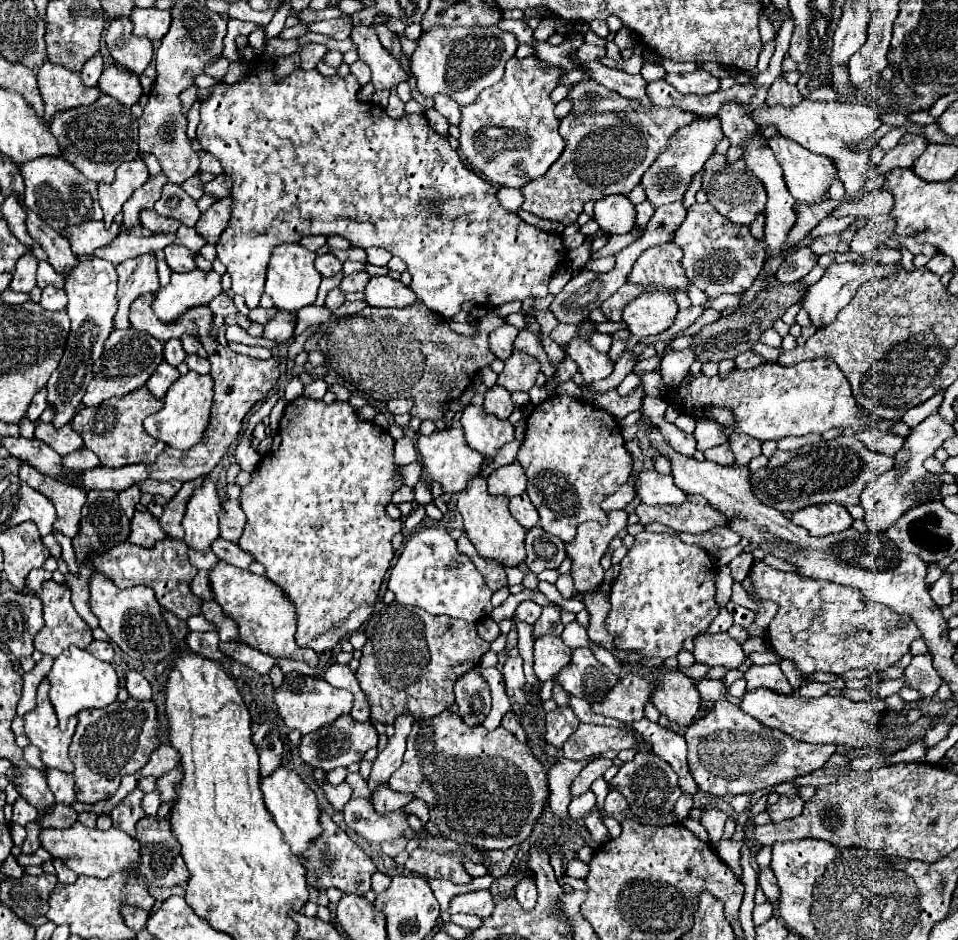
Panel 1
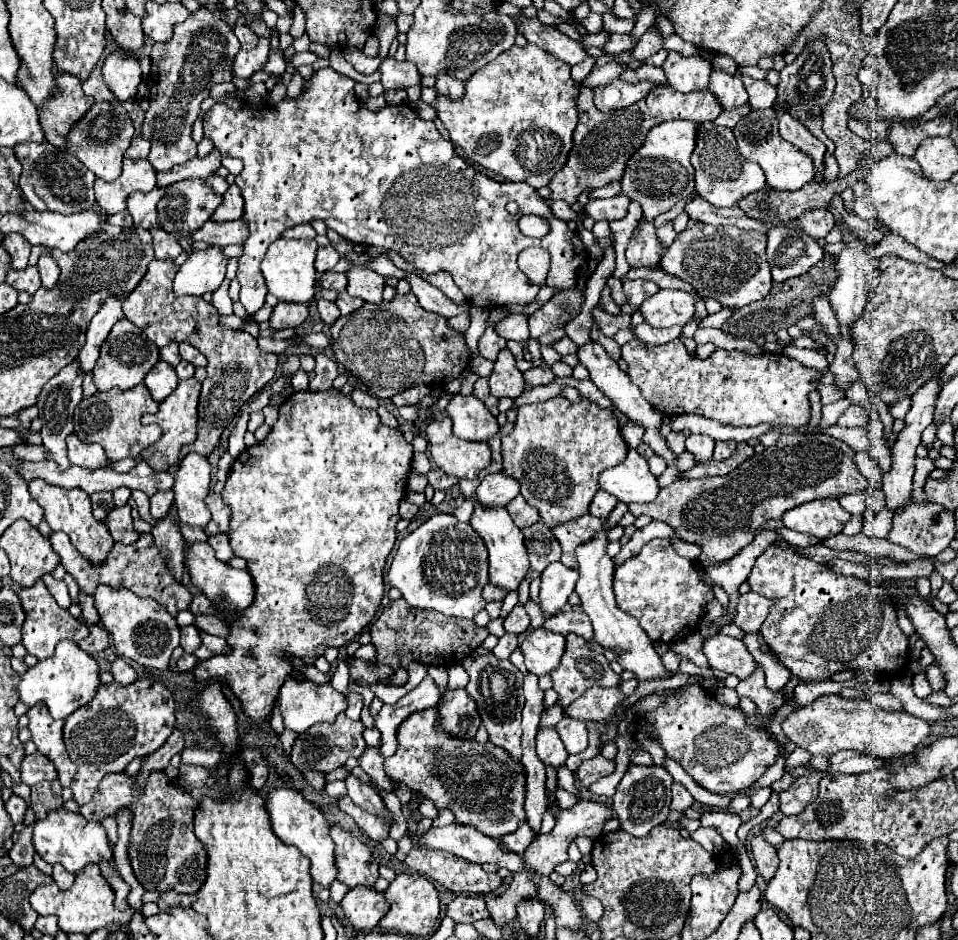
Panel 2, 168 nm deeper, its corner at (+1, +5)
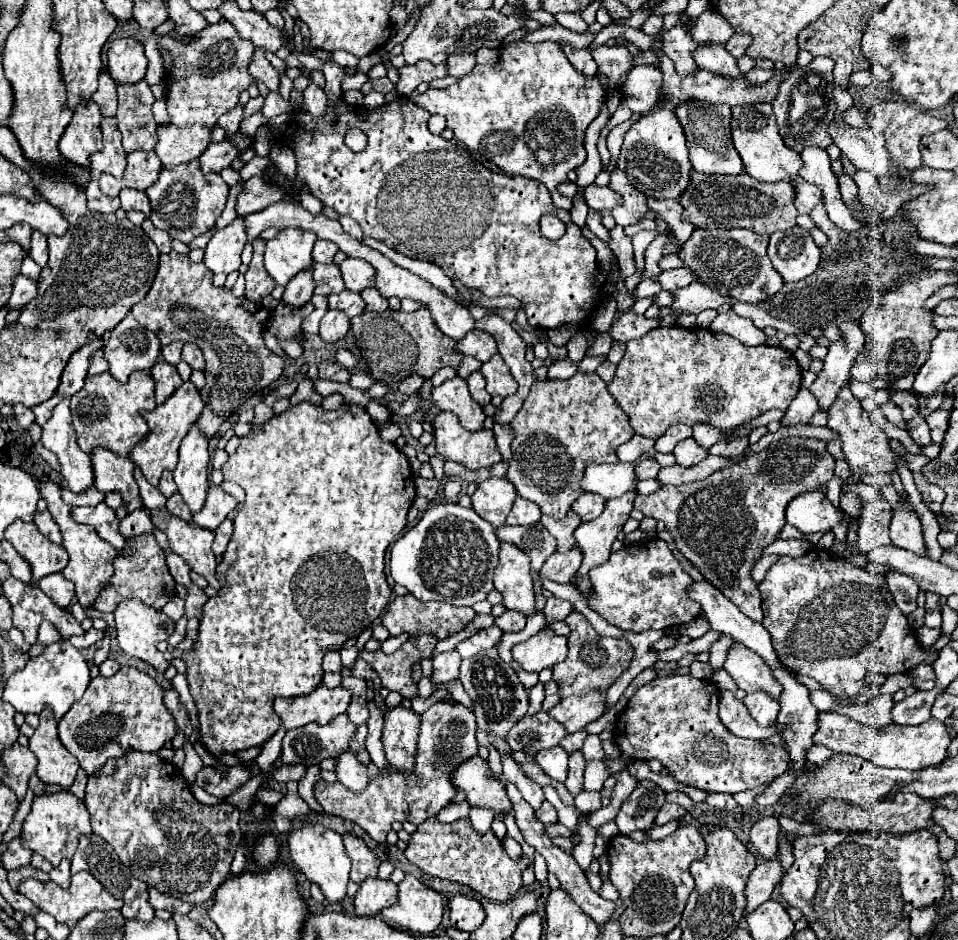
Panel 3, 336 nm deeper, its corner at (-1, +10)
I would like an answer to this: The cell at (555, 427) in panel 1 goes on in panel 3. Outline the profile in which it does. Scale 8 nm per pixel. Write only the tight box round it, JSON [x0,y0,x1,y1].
[506,372,634,520]

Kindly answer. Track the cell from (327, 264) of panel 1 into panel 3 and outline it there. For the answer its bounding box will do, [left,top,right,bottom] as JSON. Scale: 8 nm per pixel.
[314,240,338,264]

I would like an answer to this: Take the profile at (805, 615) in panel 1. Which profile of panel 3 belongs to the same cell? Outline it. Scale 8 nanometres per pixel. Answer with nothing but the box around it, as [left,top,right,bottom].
[758,550,936,702]

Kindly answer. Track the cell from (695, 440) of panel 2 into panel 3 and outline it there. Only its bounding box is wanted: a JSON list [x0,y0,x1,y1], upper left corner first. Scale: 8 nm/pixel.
[674,436,708,466]

